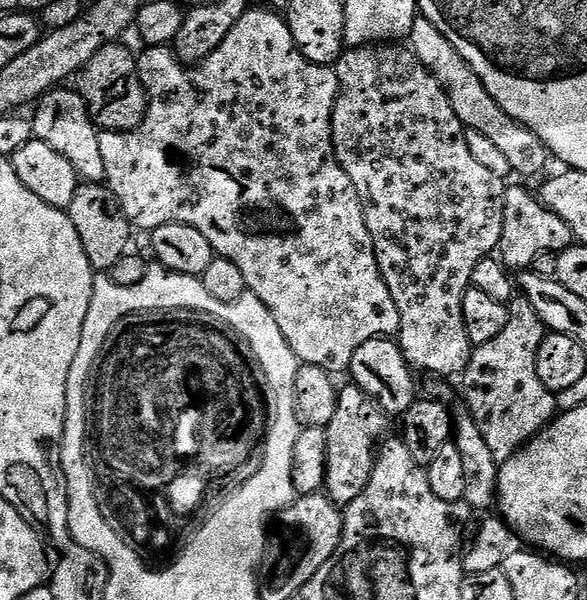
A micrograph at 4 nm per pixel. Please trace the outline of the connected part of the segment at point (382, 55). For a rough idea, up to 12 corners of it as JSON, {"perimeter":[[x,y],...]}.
{"perimeter":[[400,43],[345,48],[335,160],[413,370],[463,374],[505,178]]}

